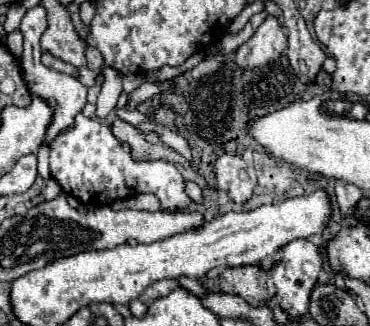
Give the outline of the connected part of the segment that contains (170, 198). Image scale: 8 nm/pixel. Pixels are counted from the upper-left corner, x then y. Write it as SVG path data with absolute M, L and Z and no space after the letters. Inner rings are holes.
M82 113L76 115L72 131L52 141L50 173L68 195L88 207L102 207L136 193L154 193L162 201L162 211L184 211L192 203L184 193L184 177L172 163L134 161L128 145L120 143L108 125L98 119L84 117Z

